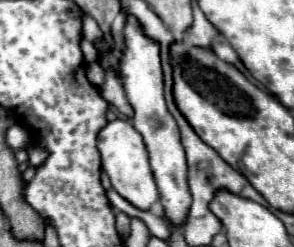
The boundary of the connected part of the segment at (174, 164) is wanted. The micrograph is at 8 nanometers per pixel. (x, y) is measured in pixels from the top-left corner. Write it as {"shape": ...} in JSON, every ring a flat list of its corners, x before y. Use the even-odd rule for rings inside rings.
{"shape":[[126,17,124,21,124,43,126,49,120,57,120,79,124,91,128,95,130,105,134,107,132,125,142,135,146,149,150,153,150,165,154,171,154,181,160,191,160,203,164,207,164,219,174,227,182,227,188,219,188,211,192,205,192,195,186,181,186,157,180,143,180,133,176,121,166,109,164,103,164,81,160,69,160,49,148,37,142,35,136,19]]}

